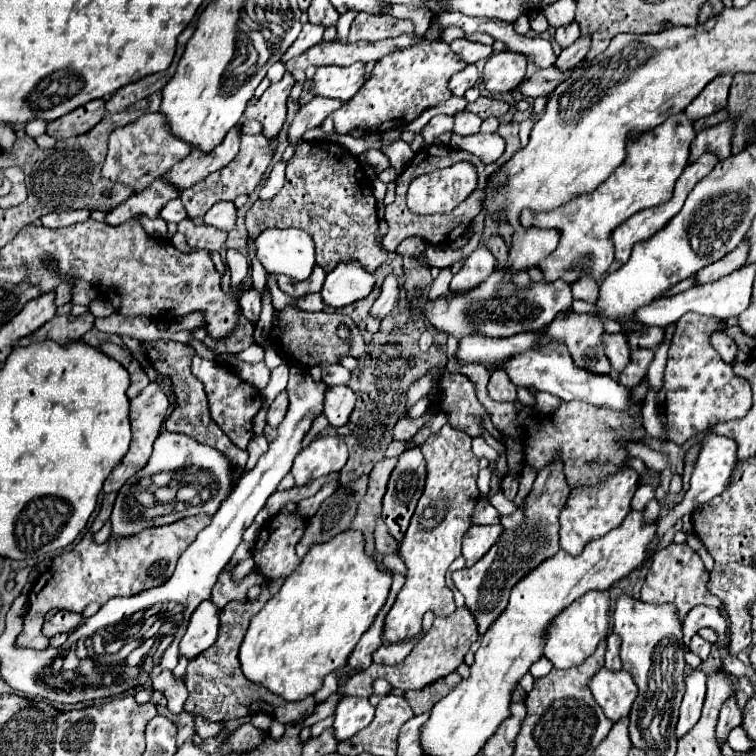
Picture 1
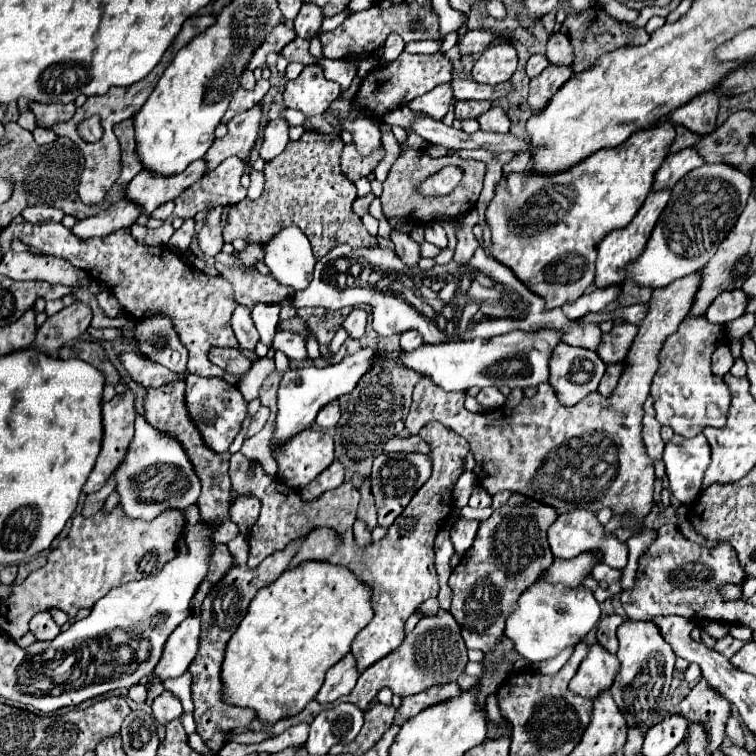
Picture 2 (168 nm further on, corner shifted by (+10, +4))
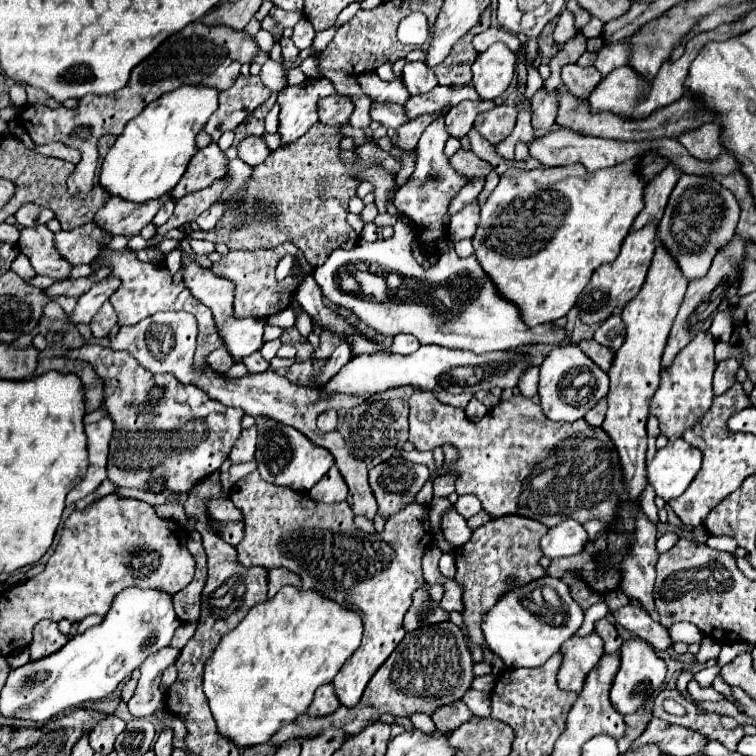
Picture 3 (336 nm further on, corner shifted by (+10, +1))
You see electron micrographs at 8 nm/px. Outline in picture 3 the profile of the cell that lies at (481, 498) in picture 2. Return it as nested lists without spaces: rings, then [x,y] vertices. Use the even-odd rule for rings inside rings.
[[[460,496],[456,502],[456,510],[458,514],[462,514],[464,518],[470,518],[474,514],[480,512],[480,500],[476,500],[476,496]]]

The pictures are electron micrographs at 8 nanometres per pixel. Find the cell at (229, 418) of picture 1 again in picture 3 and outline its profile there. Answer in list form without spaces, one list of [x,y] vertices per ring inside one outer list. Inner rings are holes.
[[[86,344],[66,356],[90,362],[104,380],[104,406],[108,408],[116,430],[108,458],[108,478],[114,486],[144,488],[152,474],[164,474],[170,490],[186,494],[198,480],[222,466],[242,432],[242,418],[246,414],[240,412],[240,408],[224,406],[218,400],[208,398],[208,394],[194,384],[180,384],[172,374],[152,374],[128,352]],[[152,386],[162,386],[166,396],[154,410],[146,412],[144,396]],[[156,418],[158,436],[154,428]]]

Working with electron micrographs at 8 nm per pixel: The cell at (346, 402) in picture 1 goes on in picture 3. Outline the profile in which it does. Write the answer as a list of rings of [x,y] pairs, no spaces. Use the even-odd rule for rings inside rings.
[[[326,410],[324,414],[318,416],[318,430],[322,430],[322,432],[336,430],[336,422],[338,422],[338,412],[336,410]]]

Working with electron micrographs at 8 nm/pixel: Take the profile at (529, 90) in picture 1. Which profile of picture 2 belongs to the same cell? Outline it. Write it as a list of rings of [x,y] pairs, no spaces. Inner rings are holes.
[[[454,77],[450,81],[450,87],[452,87],[452,93],[454,93],[454,99],[500,99],[504,95],[508,95],[510,91],[510,81],[506,83],[500,83],[500,85],[482,85],[482,83],[476,83],[472,79],[460,79],[460,77]]]

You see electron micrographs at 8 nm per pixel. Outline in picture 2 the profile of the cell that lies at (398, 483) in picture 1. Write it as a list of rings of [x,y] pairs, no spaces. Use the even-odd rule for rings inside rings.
[[[382,453],[376,457],[372,467],[372,495],[376,499],[378,507],[378,525],[388,527],[392,521],[404,511],[412,495],[428,481],[428,475],[432,473],[432,459],[422,453]]]

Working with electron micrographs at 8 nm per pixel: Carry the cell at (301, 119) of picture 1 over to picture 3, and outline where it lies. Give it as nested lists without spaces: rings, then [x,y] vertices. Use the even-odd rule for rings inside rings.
[[[248,136],[238,146],[240,160],[246,162],[246,164],[250,164],[250,166],[256,166],[256,164],[264,162],[268,154],[270,154],[270,148],[266,146],[264,136]]]

